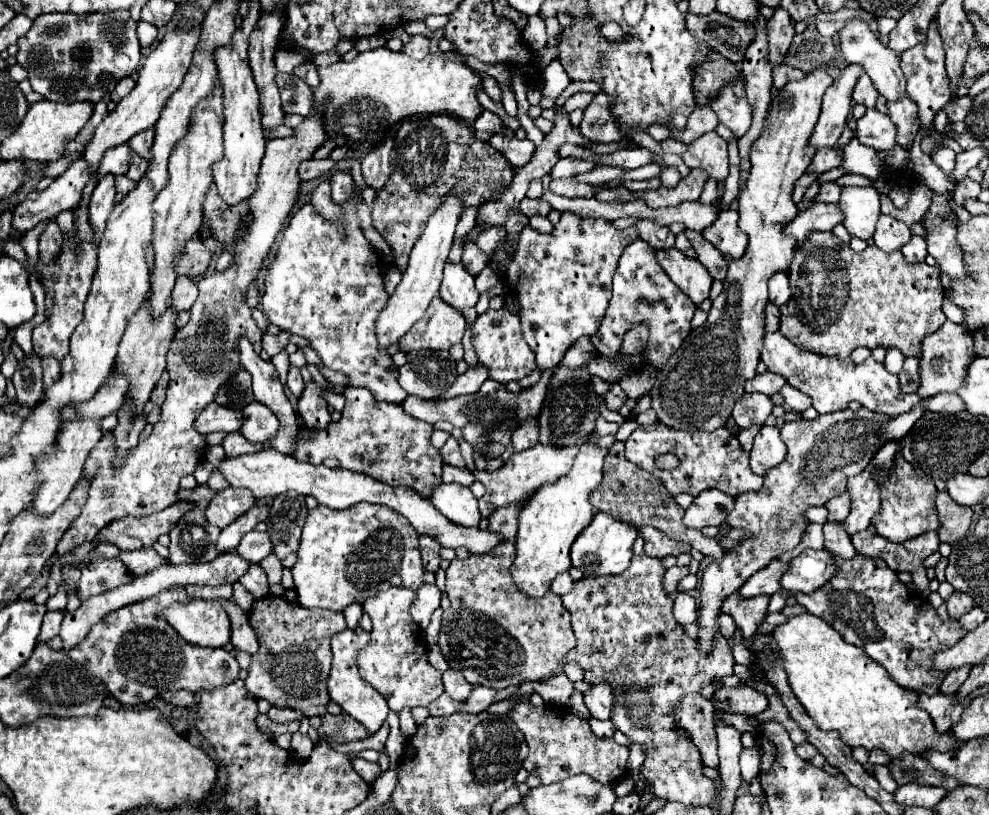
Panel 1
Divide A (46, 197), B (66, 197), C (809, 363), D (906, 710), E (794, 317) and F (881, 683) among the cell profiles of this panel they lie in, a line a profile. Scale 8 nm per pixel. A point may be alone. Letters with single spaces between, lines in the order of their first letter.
A B
C
D F
E

